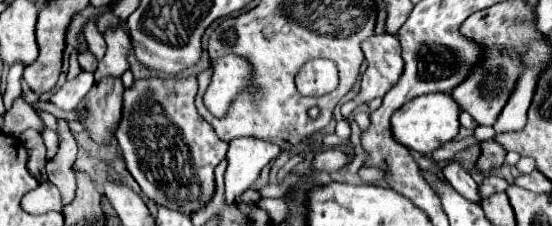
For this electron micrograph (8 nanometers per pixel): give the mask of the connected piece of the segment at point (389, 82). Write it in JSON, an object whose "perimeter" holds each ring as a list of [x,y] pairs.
{"perimeter":[[[387,32],[373,34],[363,42],[363,54],[369,62],[365,74],[359,80],[360,91],[357,98],[341,106],[343,117],[351,115],[357,106],[382,98],[399,82],[403,74],[403,58],[399,40]]]}

